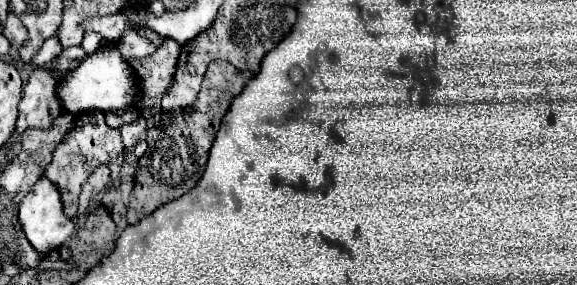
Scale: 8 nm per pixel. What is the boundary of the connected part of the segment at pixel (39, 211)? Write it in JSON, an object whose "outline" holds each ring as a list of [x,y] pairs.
{"outline":[[[41,178],[33,186],[33,190],[21,200],[21,204],[19,204],[19,222],[21,222],[21,228],[27,236],[27,240],[31,242],[31,246],[39,254],[49,254],[51,250],[63,246],[71,238],[73,228],[75,228],[73,222],[63,214],[63,204],[61,204],[59,190],[47,178]]]}

